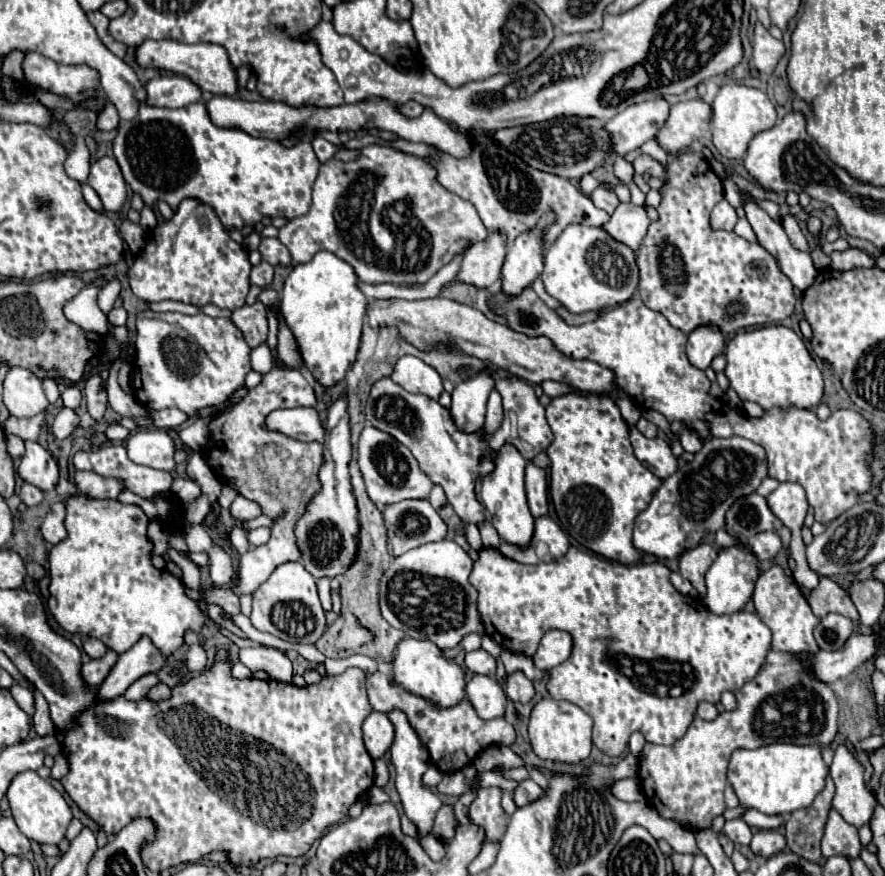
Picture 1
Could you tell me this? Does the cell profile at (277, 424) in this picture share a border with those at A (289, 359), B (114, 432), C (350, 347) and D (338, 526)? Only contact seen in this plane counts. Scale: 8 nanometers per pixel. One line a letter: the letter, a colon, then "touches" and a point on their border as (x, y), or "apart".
A: apart
B: apart
C: apart
D: touches (325, 430)

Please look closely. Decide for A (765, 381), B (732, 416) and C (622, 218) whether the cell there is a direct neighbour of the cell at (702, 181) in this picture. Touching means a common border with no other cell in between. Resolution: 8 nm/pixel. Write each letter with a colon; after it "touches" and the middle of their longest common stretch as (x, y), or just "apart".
A: touches (754, 327)
B: touches (662, 314)
C: touches (644, 236)

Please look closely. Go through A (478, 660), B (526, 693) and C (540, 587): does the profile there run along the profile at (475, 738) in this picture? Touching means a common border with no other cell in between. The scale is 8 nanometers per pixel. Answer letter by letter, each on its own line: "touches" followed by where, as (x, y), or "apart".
A: apart
B: apart
C: apart

